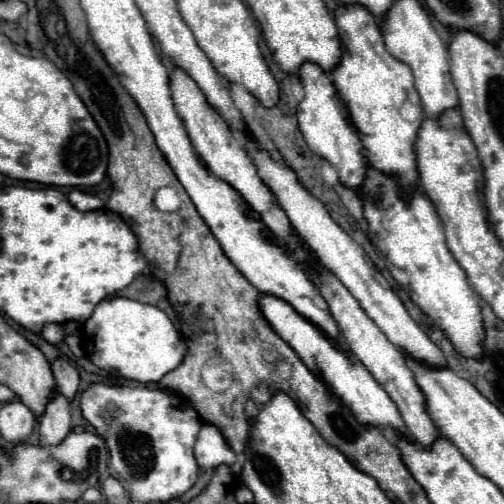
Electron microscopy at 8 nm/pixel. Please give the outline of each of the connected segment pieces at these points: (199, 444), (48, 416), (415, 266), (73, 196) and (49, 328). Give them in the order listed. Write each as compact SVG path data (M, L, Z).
M205 423L199 431L195 441L195 451L197 451L197 465L201 471L215 469L221 463L231 467L239 461L239 455L227 445L221 431L209 423Z
M55 389L47 401L43 415L39 417L39 443L57 445L71 431L69 401Z
M371 167L361 185L361 195L365 219L369 223L369 239L391 265L387 268L395 281L409 291L413 303L433 319L459 355L481 359L481 339L485 339L481 301L471 289L463 267L447 249L445 233L433 203L419 191L415 191L411 199L403 199L397 181Z
M75 189L75 191L69 193L69 201L71 201L79 211L95 211L95 209L103 209L103 207L105 207L105 203L103 203L99 197L89 195L89 193L83 193L83 191L79 191L79 189Z
M45 325L43 327L43 339L47 341L47 343L51 343L51 345L59 345L61 341L63 341L63 337L65 337L65 333L63 333L63 329L61 329L61 325Z

